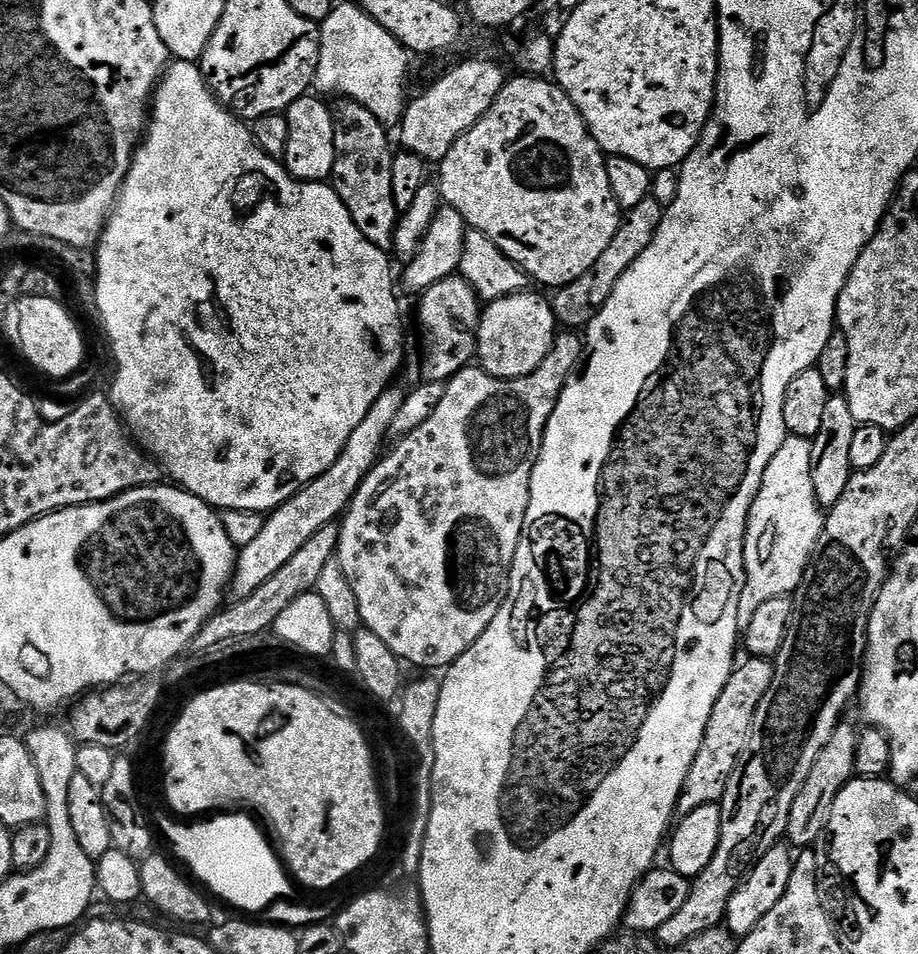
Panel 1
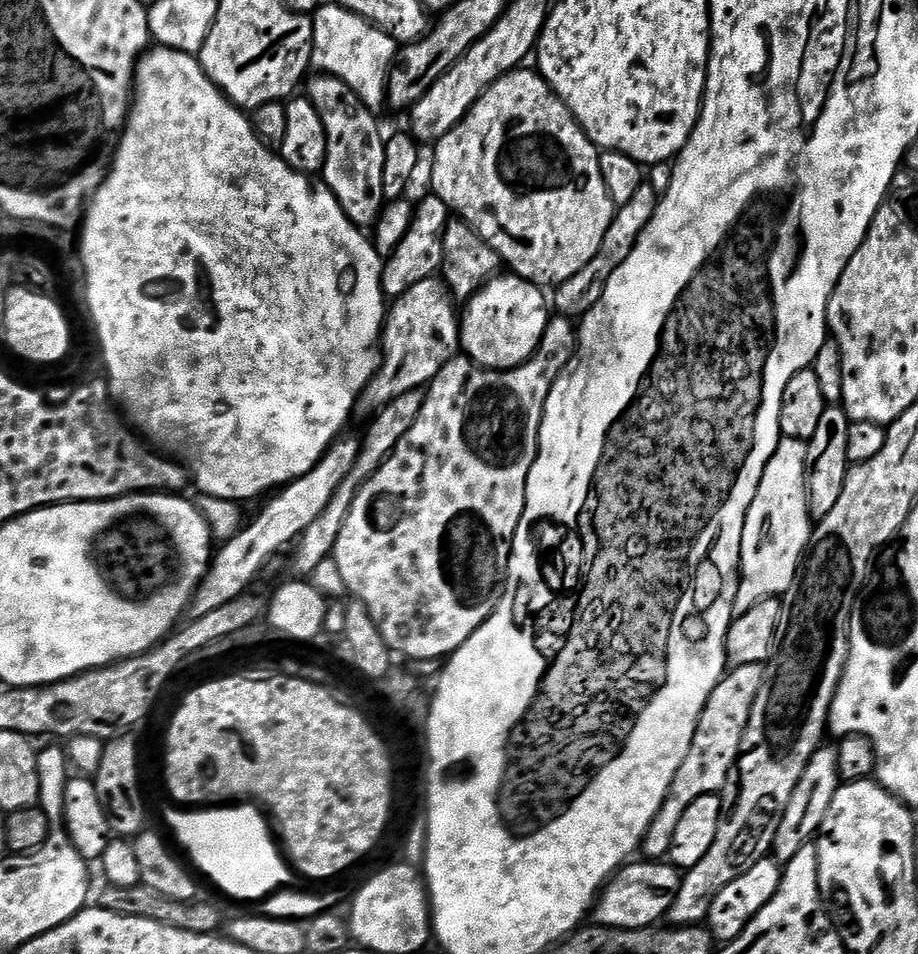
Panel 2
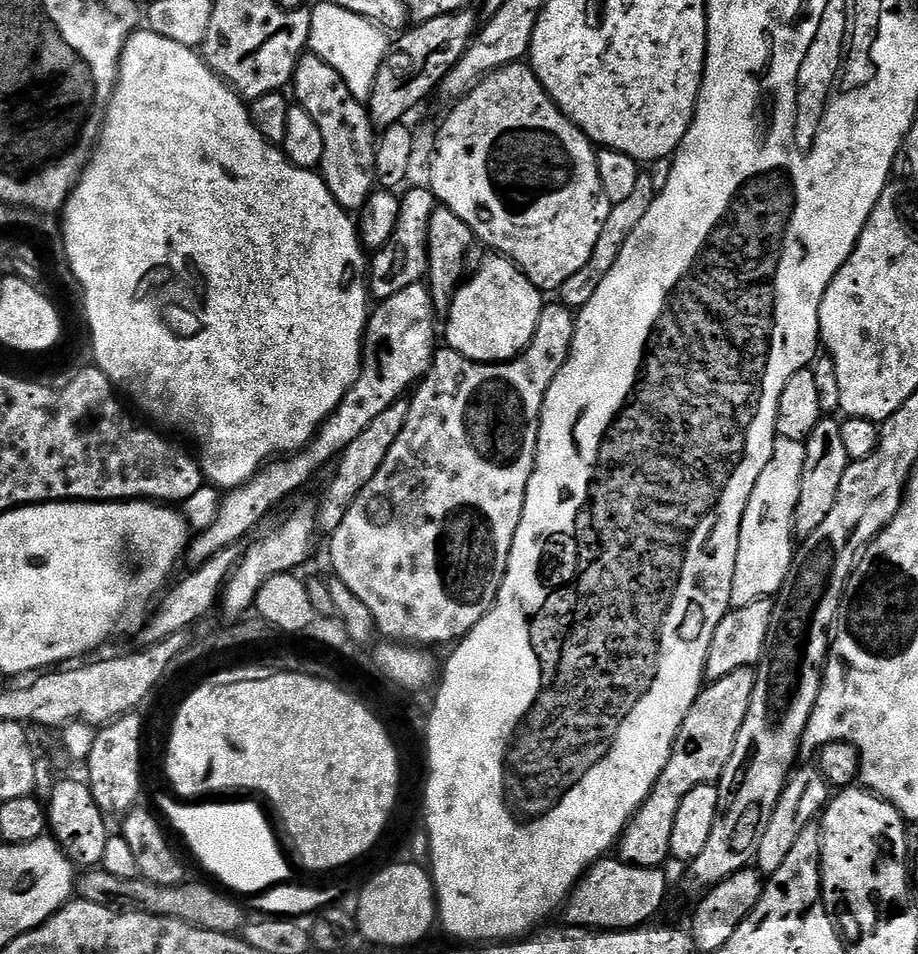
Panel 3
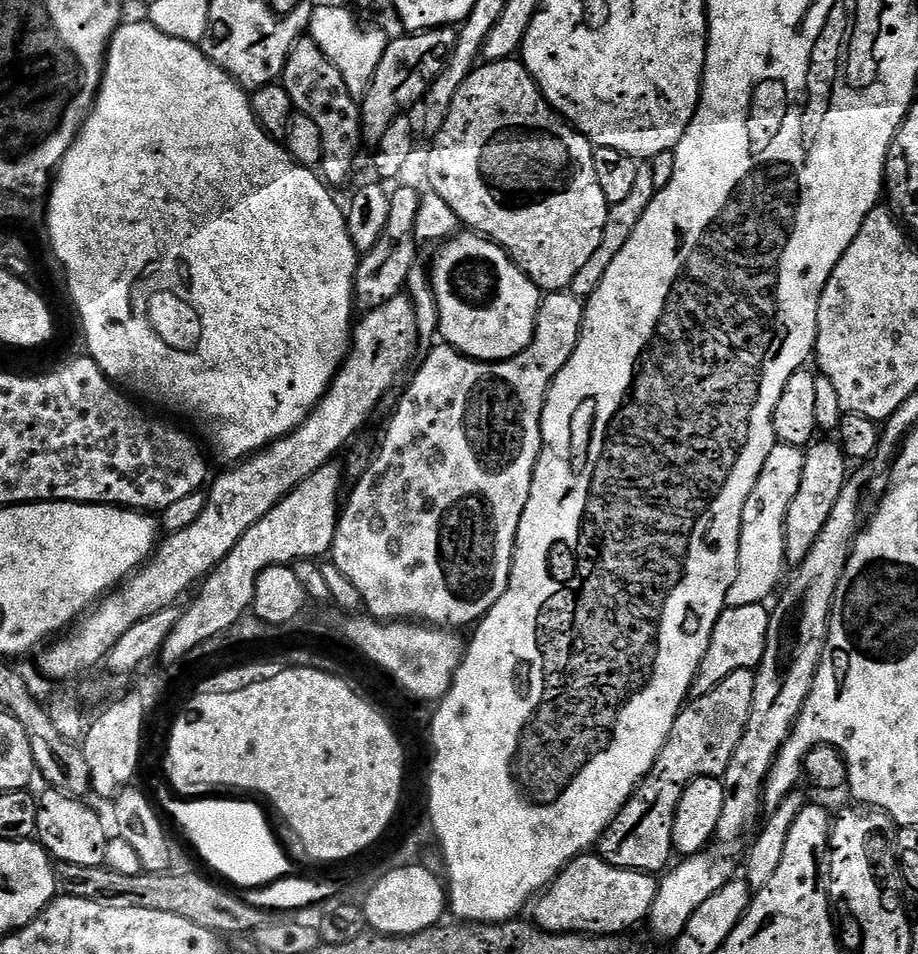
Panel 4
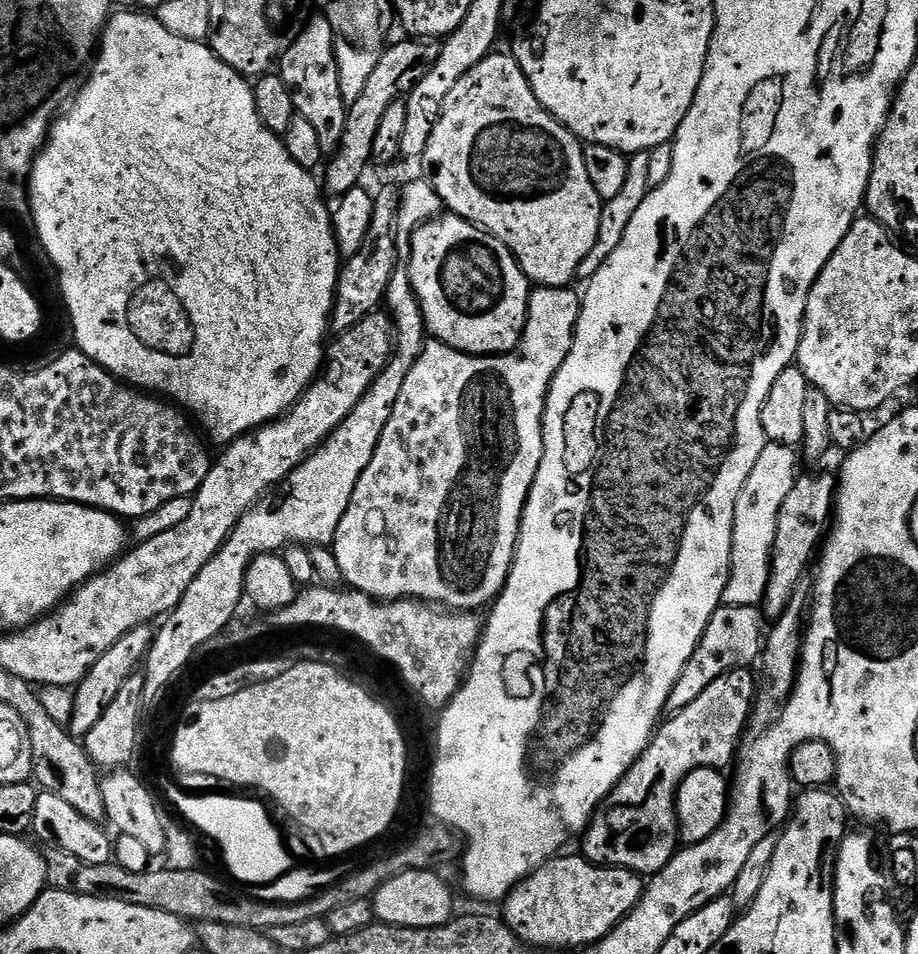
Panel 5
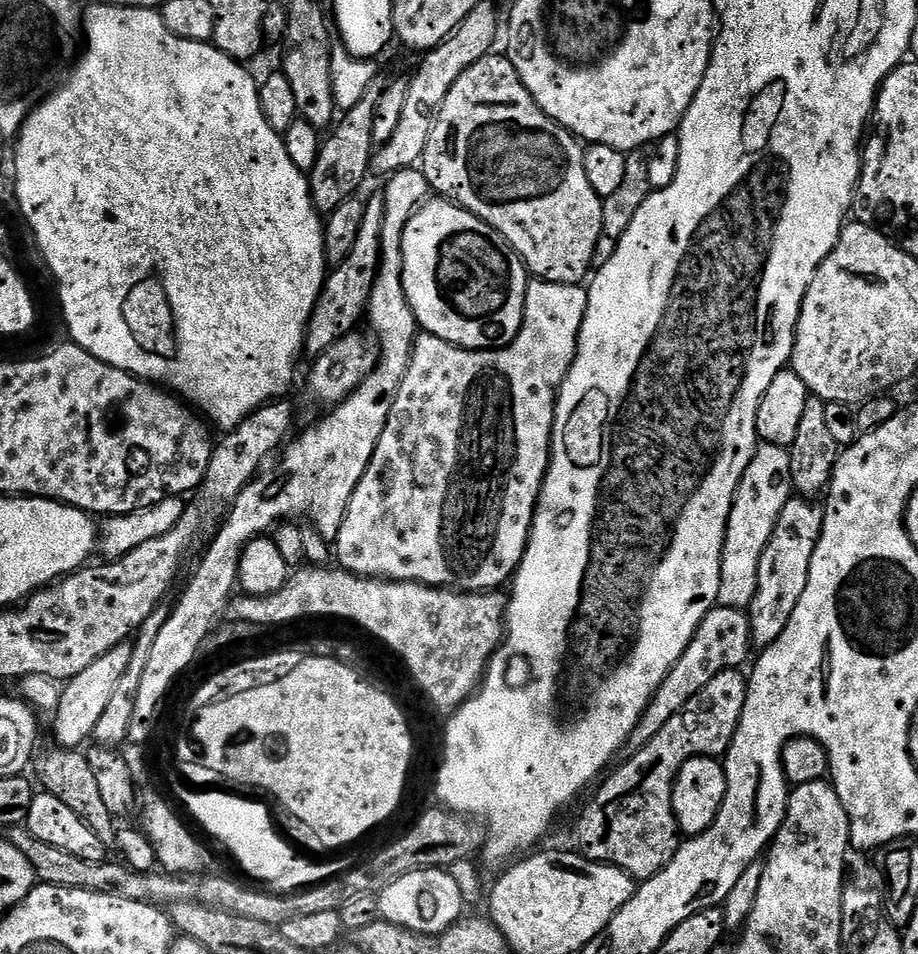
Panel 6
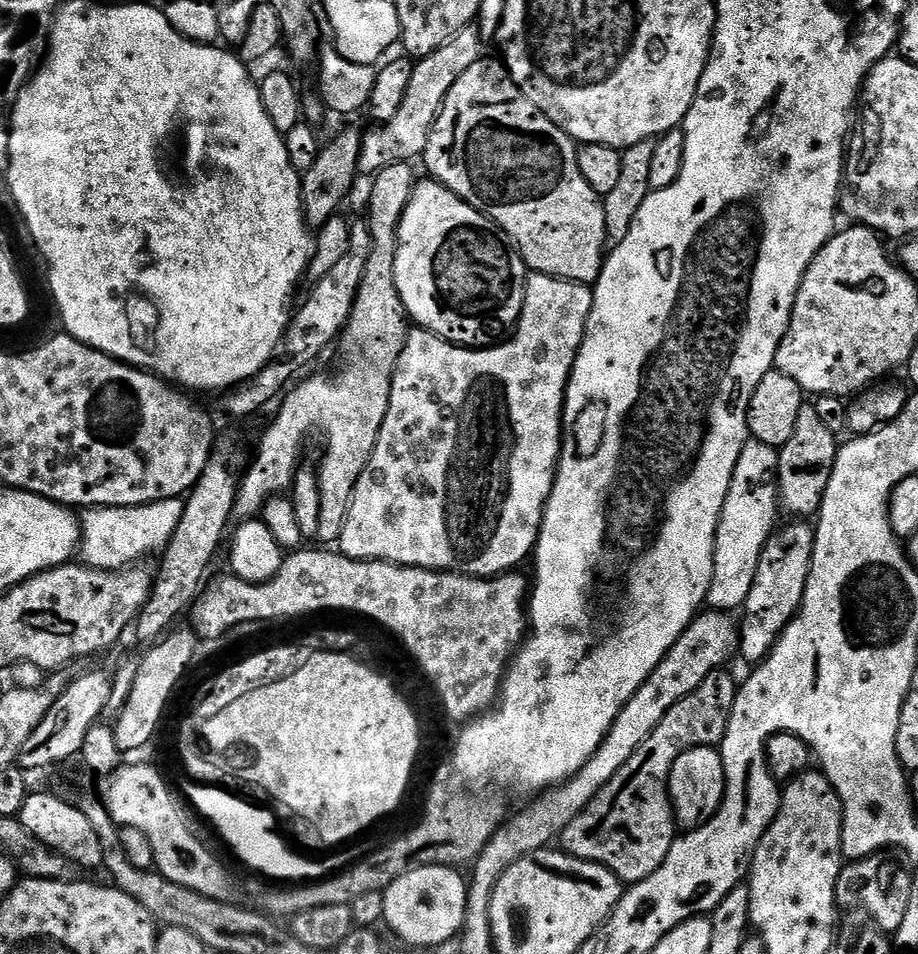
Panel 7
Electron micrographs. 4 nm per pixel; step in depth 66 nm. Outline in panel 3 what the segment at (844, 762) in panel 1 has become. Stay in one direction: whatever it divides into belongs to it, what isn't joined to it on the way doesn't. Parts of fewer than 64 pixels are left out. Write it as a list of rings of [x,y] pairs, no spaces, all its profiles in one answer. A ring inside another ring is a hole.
[[[797,767],[792,775],[788,777],[788,784],[784,787],[782,798],[778,798],[778,806],[774,806],[774,814],[770,814],[770,822],[766,825],[764,843],[758,846],[754,864],[765,877],[772,876],[778,866],[790,855],[790,850],[794,847],[794,842],[798,842],[798,834],[802,830],[813,827],[812,820],[821,815],[828,807],[830,799],[830,785],[819,767],[812,768]]]

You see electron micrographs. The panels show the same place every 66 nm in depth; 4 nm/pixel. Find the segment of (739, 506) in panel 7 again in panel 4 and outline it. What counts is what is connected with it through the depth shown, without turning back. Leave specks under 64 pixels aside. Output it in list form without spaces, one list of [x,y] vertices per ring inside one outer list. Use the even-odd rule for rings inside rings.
[[[777,442],[774,450],[770,450],[770,458],[766,458],[766,466],[762,466],[762,474],[758,478],[754,490],[749,494],[746,510],[742,514],[738,578],[734,582],[734,586],[730,586],[727,607],[733,608],[764,602],[767,601],[766,598],[772,591],[774,591],[773,593],[777,591],[778,585],[785,575],[784,568],[786,569],[784,559],[786,510],[790,510],[790,502],[794,502],[794,494],[798,494],[804,453],[805,449]]]

